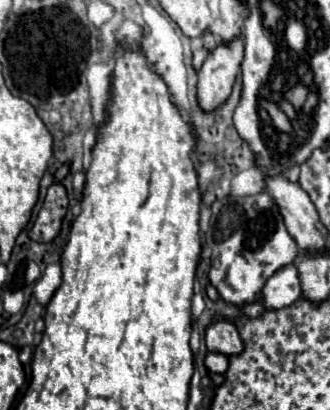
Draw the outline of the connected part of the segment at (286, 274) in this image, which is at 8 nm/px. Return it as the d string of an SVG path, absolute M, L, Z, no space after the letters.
M295 264L281 268L281 272L273 274L263 288L263 304L267 308L287 308L301 298L301 280Z

